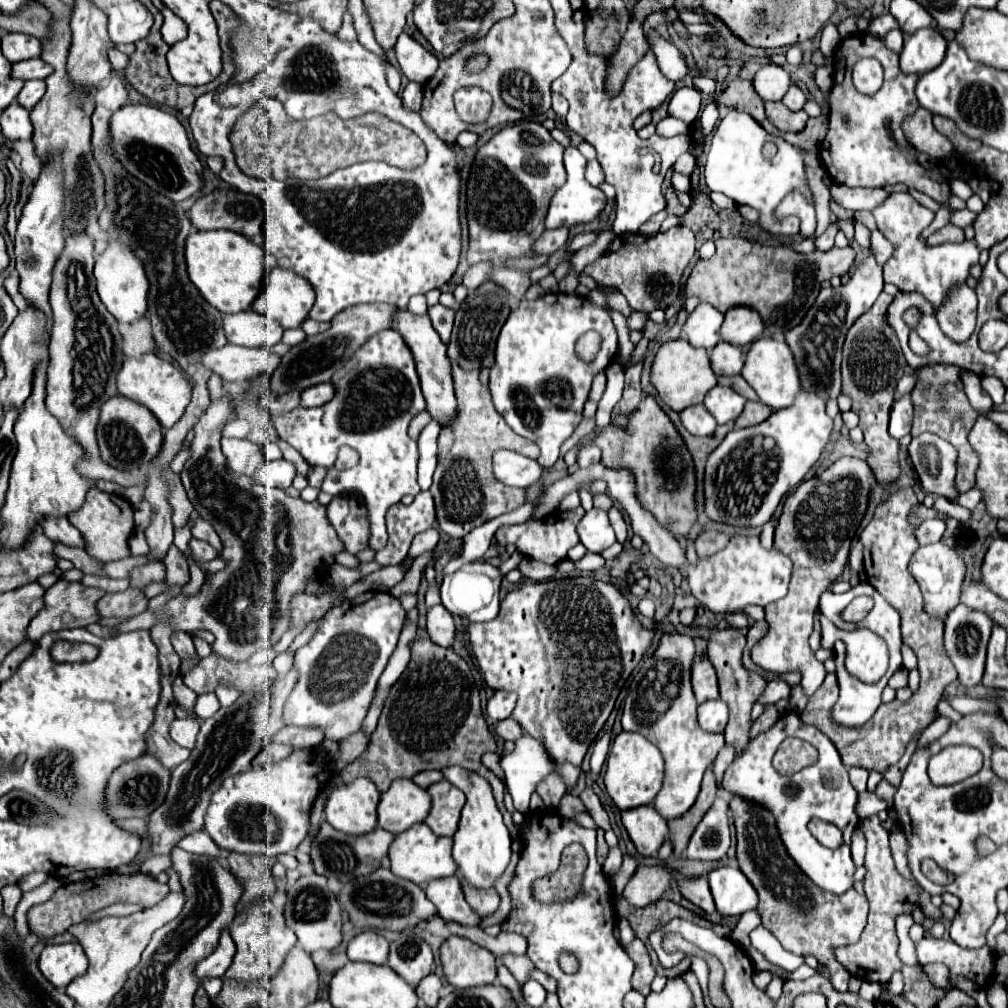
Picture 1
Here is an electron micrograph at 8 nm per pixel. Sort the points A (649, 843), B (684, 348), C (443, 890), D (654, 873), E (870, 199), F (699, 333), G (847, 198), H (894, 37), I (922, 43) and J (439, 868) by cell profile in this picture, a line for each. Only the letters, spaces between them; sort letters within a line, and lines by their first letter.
A
B
C
D
E G
F
H
I
J

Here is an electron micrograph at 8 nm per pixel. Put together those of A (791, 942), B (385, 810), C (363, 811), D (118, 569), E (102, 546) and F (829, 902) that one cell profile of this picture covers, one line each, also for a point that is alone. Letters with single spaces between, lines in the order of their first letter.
A F
B
C
D
E

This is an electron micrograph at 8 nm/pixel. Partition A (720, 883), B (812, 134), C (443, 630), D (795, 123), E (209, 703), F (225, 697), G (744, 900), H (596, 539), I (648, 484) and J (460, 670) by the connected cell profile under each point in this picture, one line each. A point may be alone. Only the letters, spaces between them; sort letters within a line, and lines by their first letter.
A G
B
C
D
E
F
H
I
J

